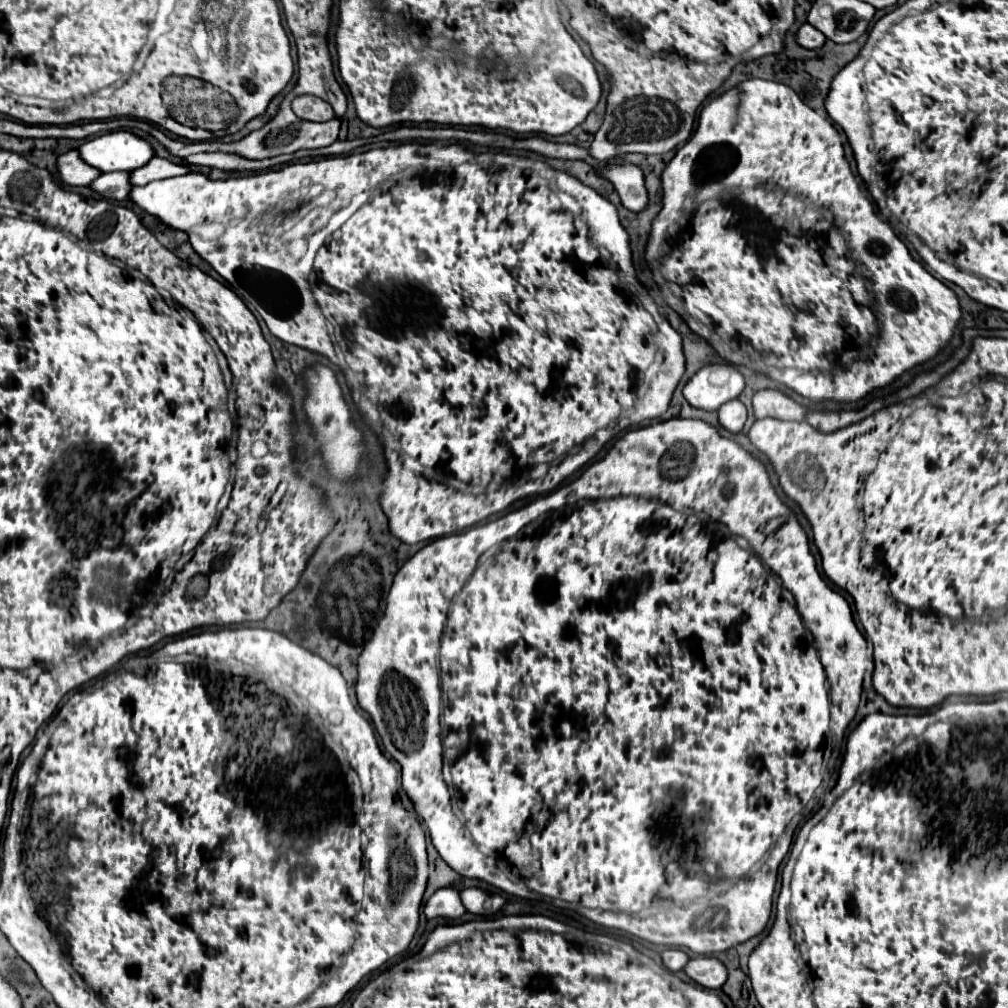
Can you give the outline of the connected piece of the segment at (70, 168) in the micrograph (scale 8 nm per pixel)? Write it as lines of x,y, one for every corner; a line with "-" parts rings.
68,151
56,159
56,169
58,169
58,181
66,185
88,185
94,181
100,171
94,171
94,167
82,163
76,151

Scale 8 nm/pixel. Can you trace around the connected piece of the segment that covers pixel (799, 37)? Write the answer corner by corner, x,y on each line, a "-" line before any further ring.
804,23
796,33
796,43
804,49
820,49
824,45
824,41
826,41
826,37
820,31
816,31
810,23

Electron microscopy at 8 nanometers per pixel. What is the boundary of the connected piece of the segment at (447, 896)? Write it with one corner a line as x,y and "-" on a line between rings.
438,889
426,903
424,907
424,915
426,919
434,919
434,917
444,917
444,919
458,919
466,913
466,909
462,907
460,901
460,893
456,889

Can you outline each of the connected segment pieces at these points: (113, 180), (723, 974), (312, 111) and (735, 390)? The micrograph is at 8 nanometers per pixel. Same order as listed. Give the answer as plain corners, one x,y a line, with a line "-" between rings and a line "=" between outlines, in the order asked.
106,173
106,175
100,175
100,179
90,183
88,187
100,193
102,197
122,201
128,197
128,191
130,191
130,181
126,175
128,173
=
694,957
686,963
684,973
706,989
720,989
728,977
726,967
714,957
=
300,95
292,101
292,109
300,119
306,121
328,121
334,117
332,107
314,95
=
726,363
702,367
682,389
684,399
704,411
716,411
726,401
736,399
744,389
744,377

